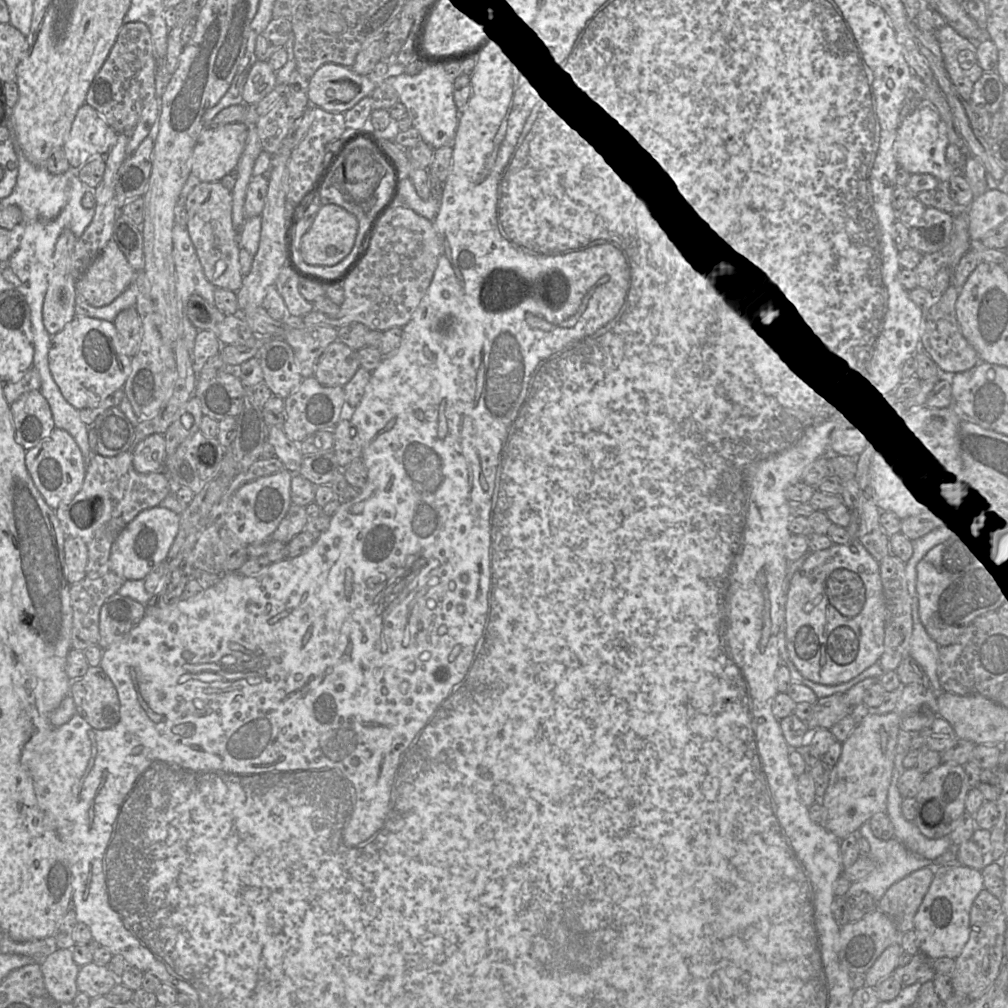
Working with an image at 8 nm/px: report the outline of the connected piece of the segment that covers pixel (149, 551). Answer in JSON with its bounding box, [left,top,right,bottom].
[109,506,180,580]

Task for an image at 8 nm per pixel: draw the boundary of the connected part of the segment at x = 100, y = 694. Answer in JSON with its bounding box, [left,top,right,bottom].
[70,667,120,730]

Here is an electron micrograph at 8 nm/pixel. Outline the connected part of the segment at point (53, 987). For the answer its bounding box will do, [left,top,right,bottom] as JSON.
[40,948,80,1003]

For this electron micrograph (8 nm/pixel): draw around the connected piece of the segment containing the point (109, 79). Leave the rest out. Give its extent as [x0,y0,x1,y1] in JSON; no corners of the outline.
[85,22,156,133]

